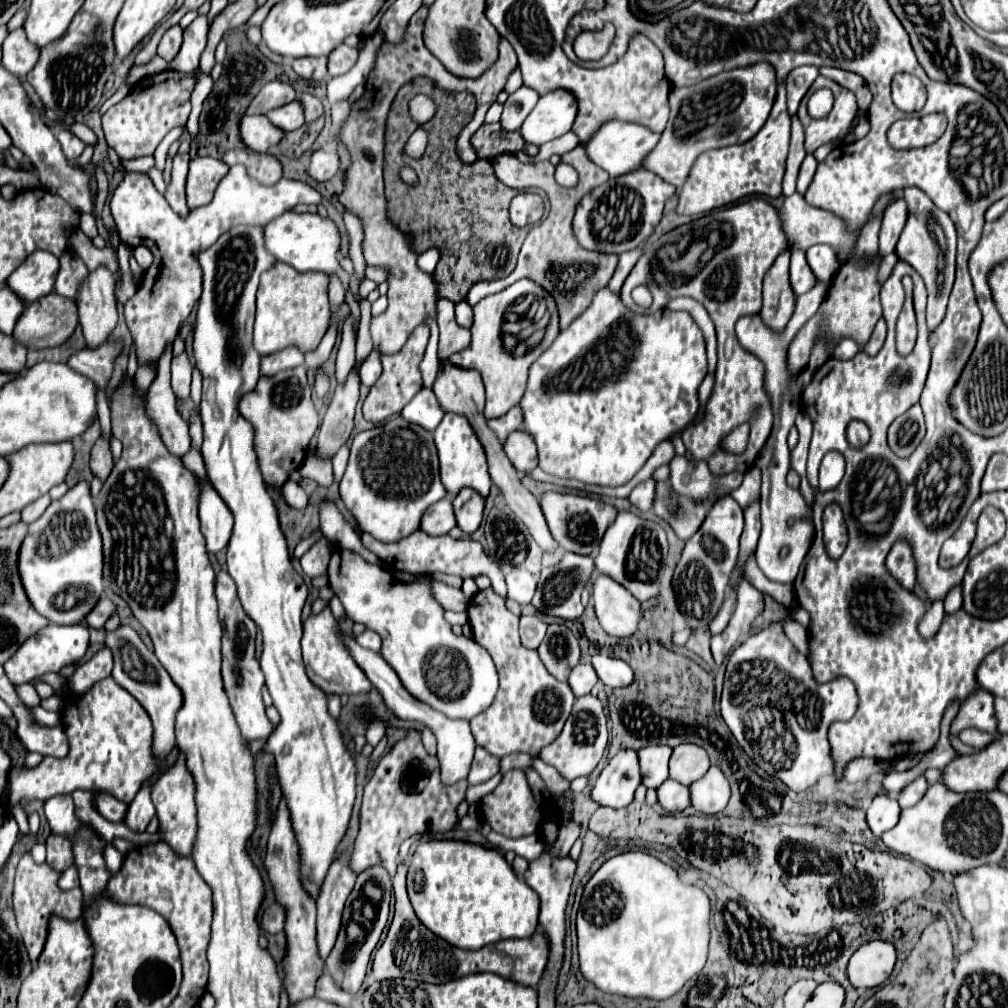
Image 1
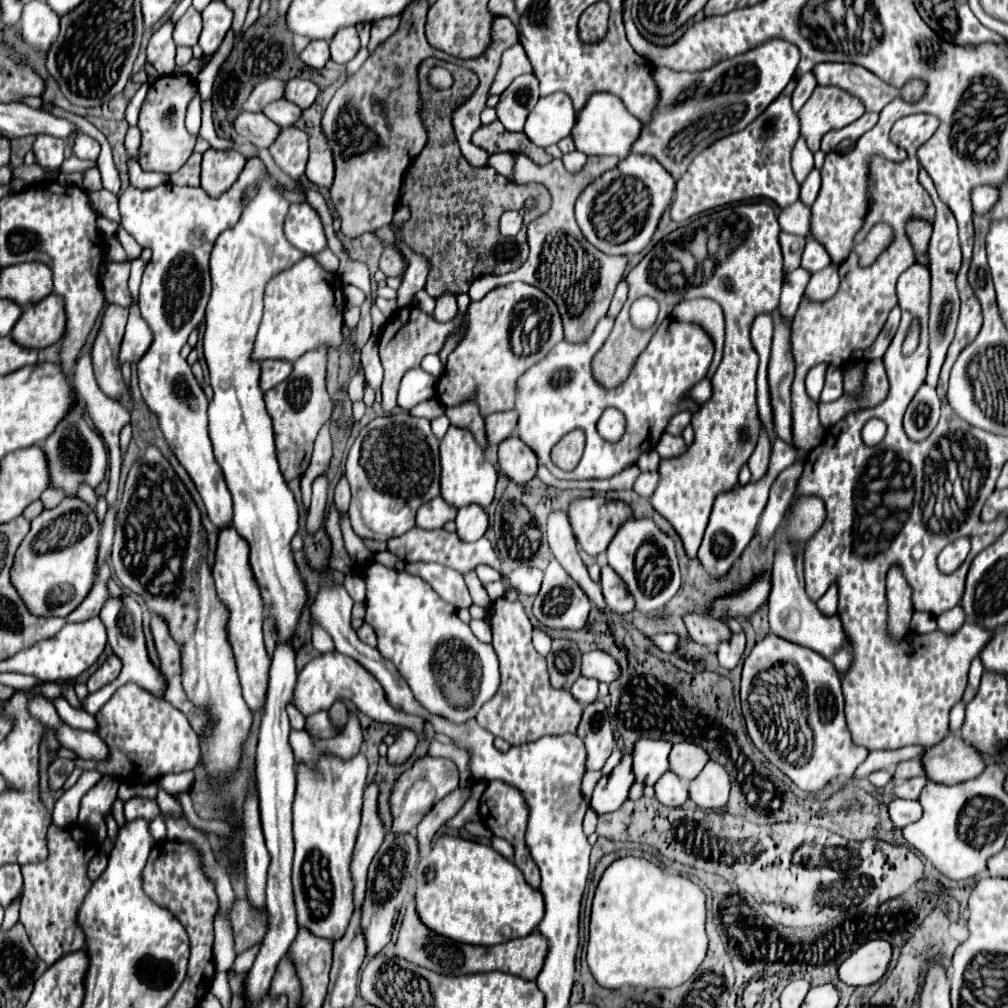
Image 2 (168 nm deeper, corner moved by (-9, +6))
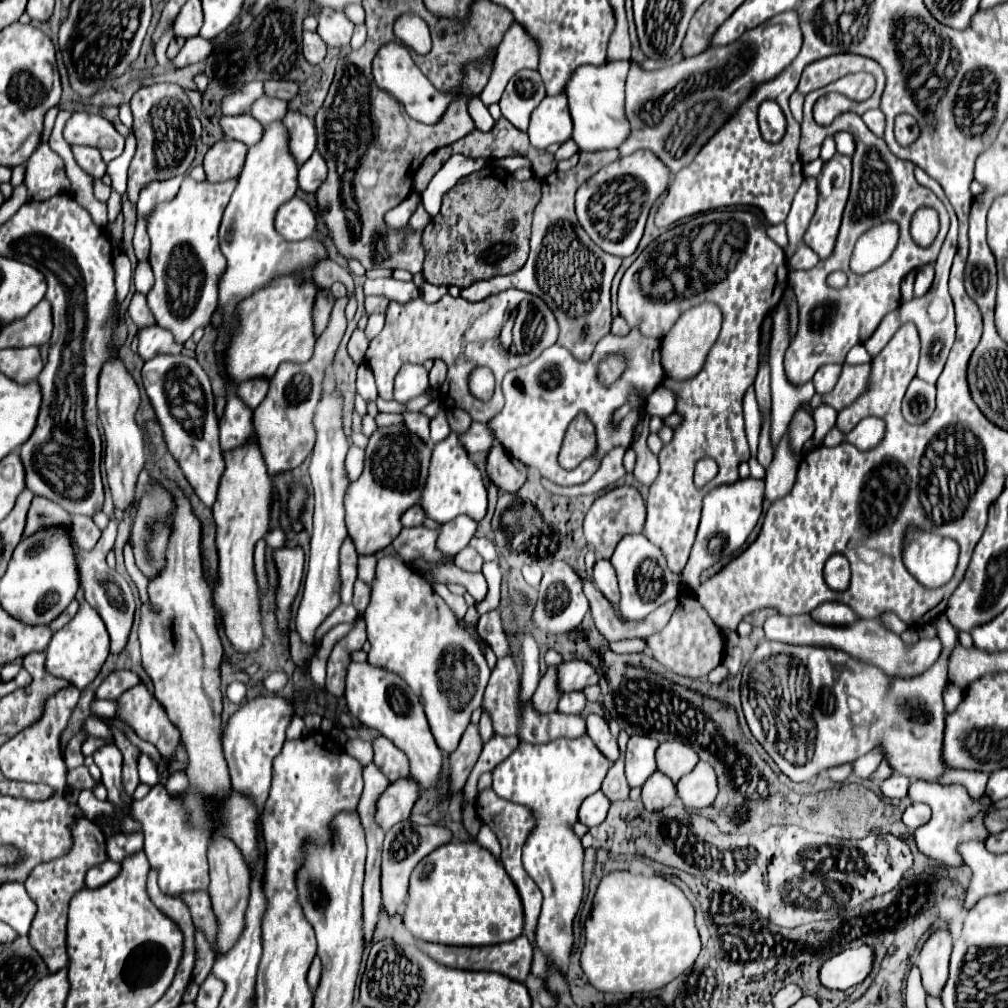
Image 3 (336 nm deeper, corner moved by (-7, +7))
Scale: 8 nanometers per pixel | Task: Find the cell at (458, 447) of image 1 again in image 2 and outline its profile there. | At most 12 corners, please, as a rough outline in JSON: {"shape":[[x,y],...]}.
{"shape":[[468,430],[440,440],[440,496],[454,508],[494,498],[496,468]]}

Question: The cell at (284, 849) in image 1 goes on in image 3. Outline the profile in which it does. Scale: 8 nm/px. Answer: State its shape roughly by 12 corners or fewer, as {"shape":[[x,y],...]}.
{"shape":[[316,955],[308,969],[308,985],[312,991],[320,983],[322,963]]}

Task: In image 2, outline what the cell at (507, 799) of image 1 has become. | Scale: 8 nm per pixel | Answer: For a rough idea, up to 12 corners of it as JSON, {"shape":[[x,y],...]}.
{"shape":[[490,782],[482,822],[514,848],[514,864],[538,890],[524,832],[528,806],[516,788]]}

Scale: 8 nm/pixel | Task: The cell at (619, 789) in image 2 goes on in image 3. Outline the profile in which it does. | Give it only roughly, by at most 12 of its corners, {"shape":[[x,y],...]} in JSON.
{"shape":[[602,791],[584,799],[578,821],[588,827],[606,819],[610,799]]}

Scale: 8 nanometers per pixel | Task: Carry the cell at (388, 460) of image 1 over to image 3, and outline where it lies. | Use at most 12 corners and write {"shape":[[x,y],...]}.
{"shape":[[406,425],[370,435],[344,497],[358,553],[388,547],[420,501],[432,447]]}

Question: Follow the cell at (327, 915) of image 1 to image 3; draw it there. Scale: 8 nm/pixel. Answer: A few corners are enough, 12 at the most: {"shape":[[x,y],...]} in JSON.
{"shape":[[390,783],[376,801],[376,825],[390,829],[408,819],[418,787]]}

